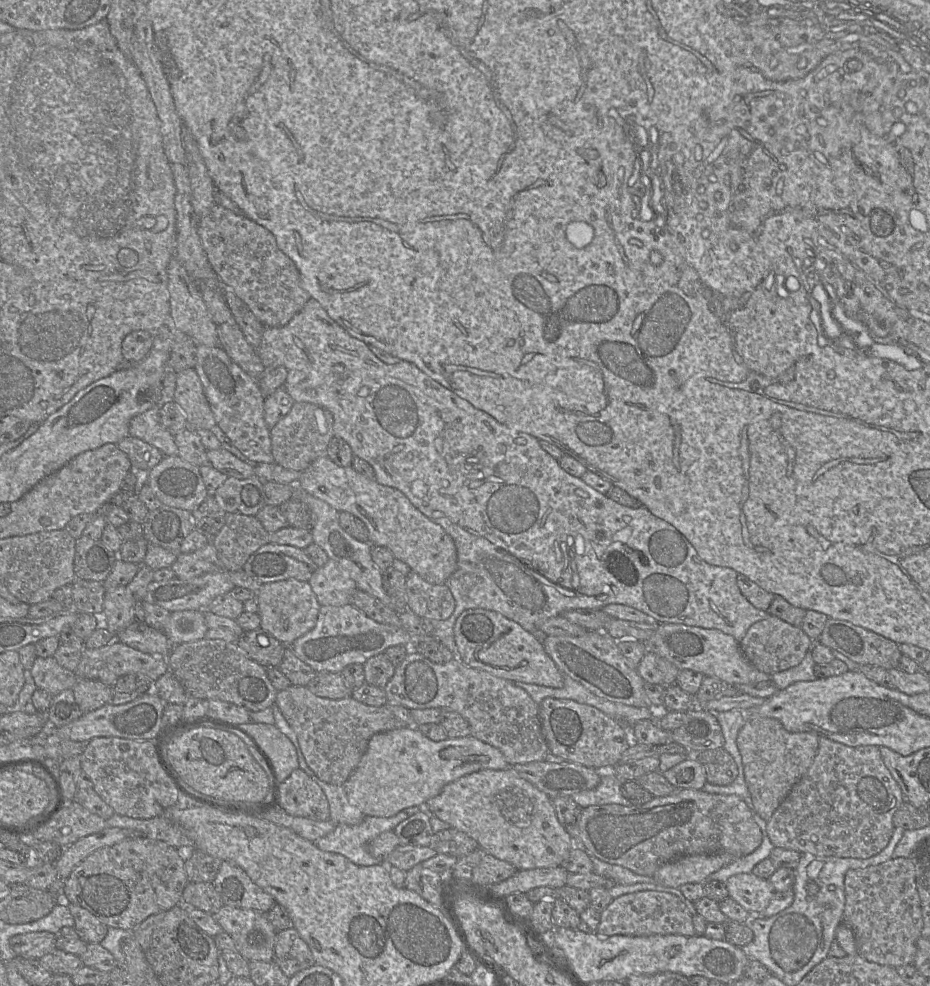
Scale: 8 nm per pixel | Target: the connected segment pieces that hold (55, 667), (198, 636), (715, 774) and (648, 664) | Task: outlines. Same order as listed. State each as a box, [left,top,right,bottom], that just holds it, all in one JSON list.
[[29,656,78,696],[163,610,208,646],[696,748,737,786],[636,652,680,688]]

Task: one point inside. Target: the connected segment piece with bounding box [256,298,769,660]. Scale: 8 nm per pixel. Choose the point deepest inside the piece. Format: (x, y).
(533, 542)

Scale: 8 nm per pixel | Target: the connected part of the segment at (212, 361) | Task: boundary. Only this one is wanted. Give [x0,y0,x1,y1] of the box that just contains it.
[194,345,274,464]

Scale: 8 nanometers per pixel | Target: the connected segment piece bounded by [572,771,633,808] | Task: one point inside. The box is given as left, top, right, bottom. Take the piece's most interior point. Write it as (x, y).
(609, 791)

